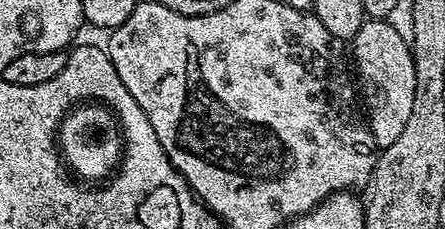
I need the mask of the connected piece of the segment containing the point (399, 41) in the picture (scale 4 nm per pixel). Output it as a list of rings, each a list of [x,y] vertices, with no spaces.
[[[367,19],[351,42],[351,57],[372,137],[378,148],[391,146],[399,139],[414,102],[415,71],[412,48],[408,40],[399,35],[395,27],[391,27],[388,20]]]

